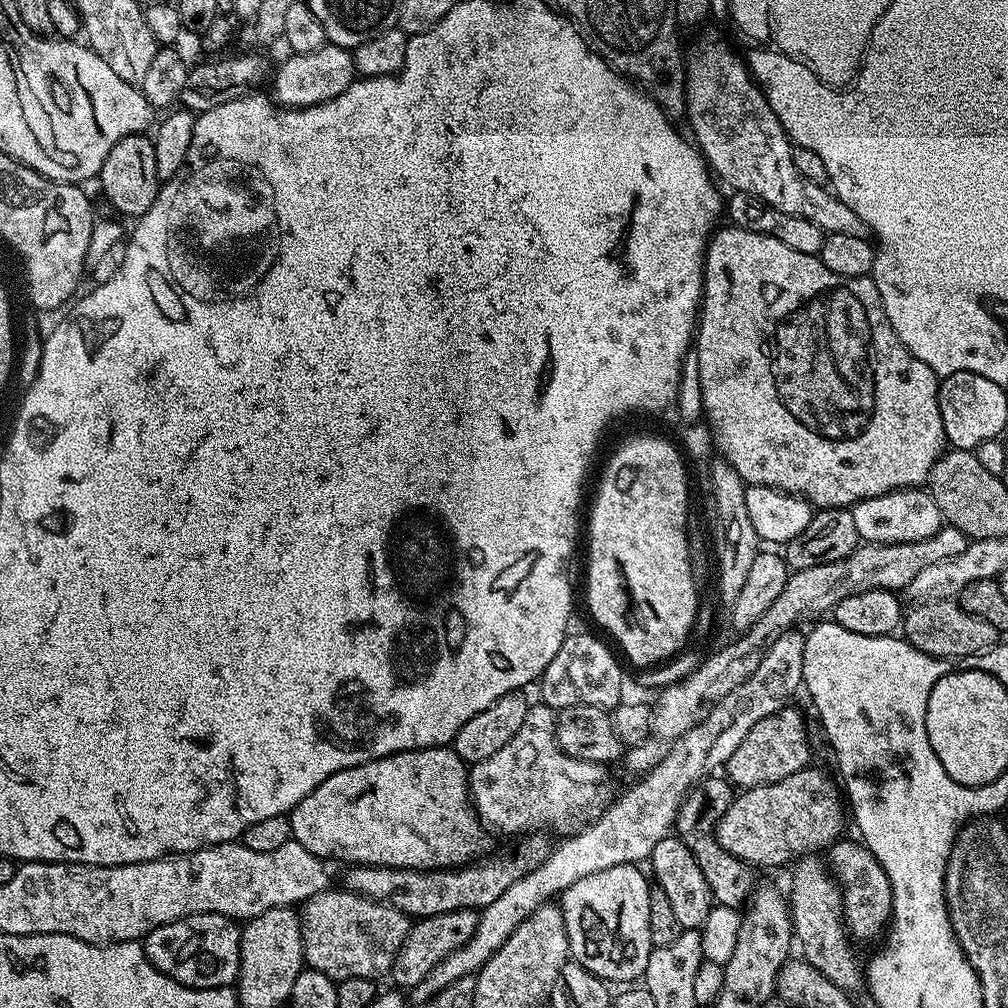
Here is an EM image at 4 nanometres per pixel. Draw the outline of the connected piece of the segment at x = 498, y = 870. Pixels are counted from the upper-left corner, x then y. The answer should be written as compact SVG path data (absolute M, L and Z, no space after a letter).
M532 834L524 840L509 856L496 856L493 860L480 858L475 862L469 862L463 866L455 868L433 868L425 870L423 868L373 868L366 864L357 864L349 867L349 872L344 876L343 887L347 891L366 896L370 900L378 900L381 904L388 904L391 908L396 908L400 912L405 912L410 918L423 918L434 914L446 914L454 910L466 910L475 908L477 910L490 906L494 898L499 898L505 893L508 886L513 885L523 875L530 874L535 867L539 866L550 853L550 843L544 834Z

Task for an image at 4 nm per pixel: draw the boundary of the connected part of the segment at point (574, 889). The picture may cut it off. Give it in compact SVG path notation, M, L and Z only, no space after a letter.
M624 864L611 866L609 869L601 870L596 874L589 874L586 878L577 880L569 888L565 889L558 900L558 906L564 915L564 925L566 926L566 934L568 935L568 950L571 959L583 966L586 970L593 972L595 976L605 982L613 982L612 980L628 980L624 982L639 981L643 977L646 970L646 962L652 953L653 947L650 942L650 880L647 875L644 877L638 869L640 868L636 864Z

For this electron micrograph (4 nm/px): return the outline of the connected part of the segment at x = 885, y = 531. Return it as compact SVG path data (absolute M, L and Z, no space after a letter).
M923 487L899 488L878 494L852 505L850 510L854 514L854 526L858 526L861 541L870 544L922 542L922 538L930 538L945 523L931 493Z

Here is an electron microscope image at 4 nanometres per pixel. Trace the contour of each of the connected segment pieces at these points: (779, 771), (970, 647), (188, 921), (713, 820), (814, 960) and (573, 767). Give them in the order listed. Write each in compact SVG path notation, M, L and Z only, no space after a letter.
M787 706L758 722L731 754L726 765L726 776L737 789L782 782L782 778L790 778L790 774L809 767L812 744L808 741L808 724L803 714L794 707Z
M955 599L951 600L925 600L911 605L912 609L905 611L902 616L902 636L909 644L918 650L937 658L959 658L962 656L979 656L981 652L996 647L1001 643L1002 634L986 618L970 614Z
M199 912L158 926L151 934L144 937L142 943L148 961L172 980L177 980L188 988L227 988L235 985L236 977L240 975L240 930L241 925L228 916Z
M716 774L707 777L686 795L676 817L674 830L694 854L695 860L702 869L702 874L706 877L707 885L710 886L713 901L716 904L741 909L751 897L756 884L752 874L753 869L743 860L736 859L728 851L722 850L715 835L717 822L730 808L735 797L735 789L725 777Z
M814 854L799 857L791 867L792 890L788 892L789 912L793 933L802 946L803 959L816 967L830 981L852 994L864 984L864 964L858 960L853 941L844 925L843 891L835 881L831 869Z
M543 702L531 705L526 714L526 722L518 729L518 734L502 746L495 754L490 754L482 762L471 765L468 774L468 790L481 825L500 832L524 832L548 830L544 828L564 828L575 820L591 821L604 812L609 803L608 771L603 764L586 762L567 756L556 741L556 712Z

